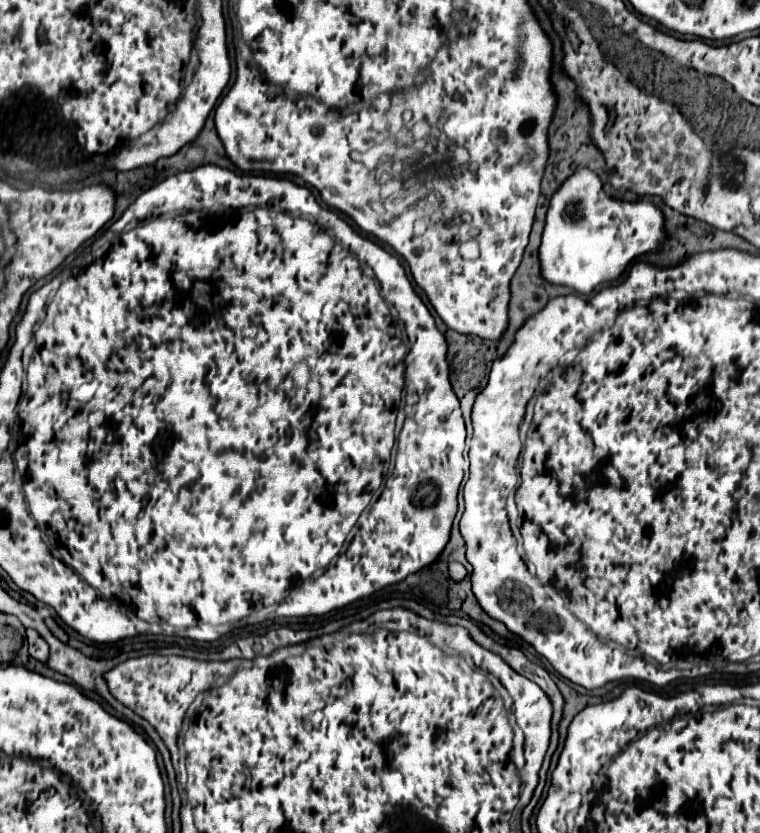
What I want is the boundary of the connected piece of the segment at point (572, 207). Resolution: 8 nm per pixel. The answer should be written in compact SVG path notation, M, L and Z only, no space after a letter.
M578 168L550 198L540 244L540 270L554 286L568 286L590 294L600 282L616 280L642 254L668 248L664 212L650 200L624 202L604 192L602 180L590 168Z

